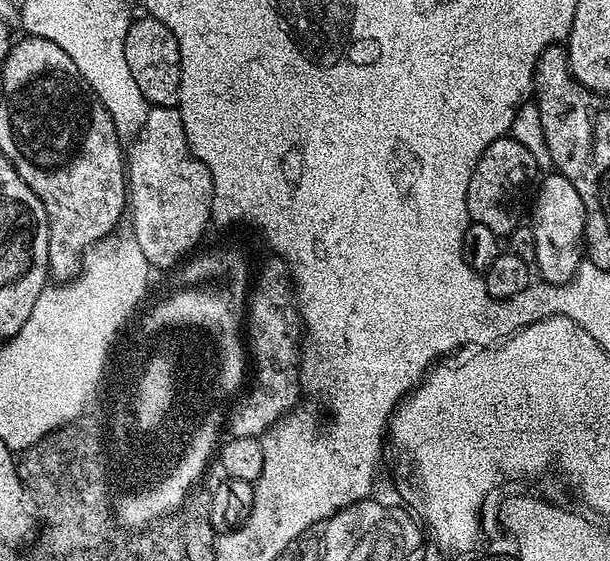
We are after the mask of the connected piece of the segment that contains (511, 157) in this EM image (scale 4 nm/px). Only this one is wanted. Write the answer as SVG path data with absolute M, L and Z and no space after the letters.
M511 135L494 139L486 147L472 172L468 188L469 218L482 223L482 227L490 227L490 231L494 231L497 237L507 238L525 220L526 206L530 201L528 184L532 181L535 169L534 155L530 155L530 151L522 147L522 143L515 141Z

